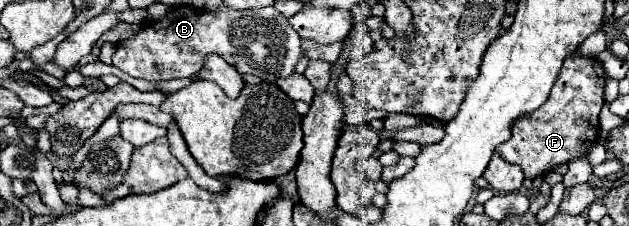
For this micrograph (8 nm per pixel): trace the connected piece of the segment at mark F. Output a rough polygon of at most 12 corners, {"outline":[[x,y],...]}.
{"outline":[[565,59],[543,107],[497,151],[541,177],[599,141],[605,71]]}

